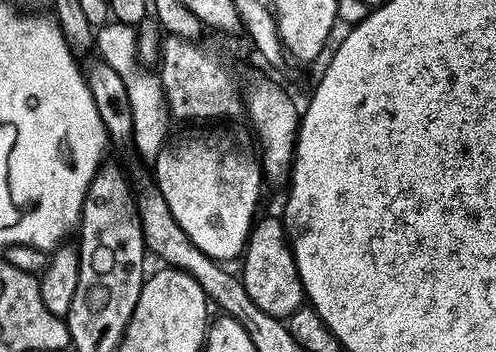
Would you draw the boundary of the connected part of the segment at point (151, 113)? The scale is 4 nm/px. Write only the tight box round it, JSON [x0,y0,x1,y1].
[95,21,169,161]

